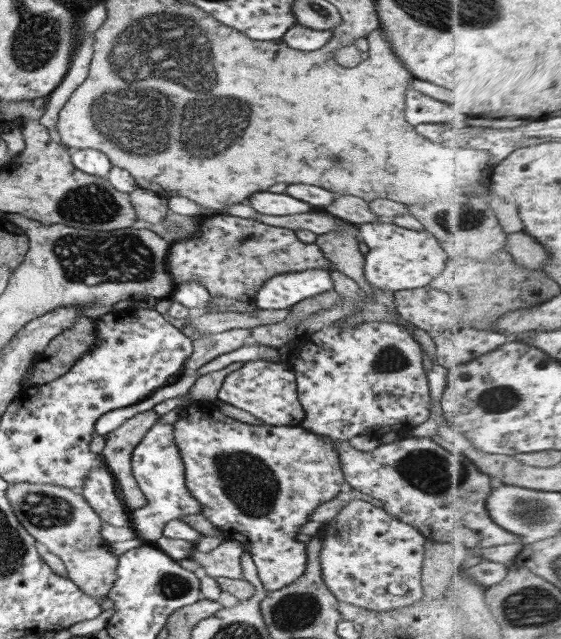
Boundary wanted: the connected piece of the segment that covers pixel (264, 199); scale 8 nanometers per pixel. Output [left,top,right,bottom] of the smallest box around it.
[244,191,315,216]

